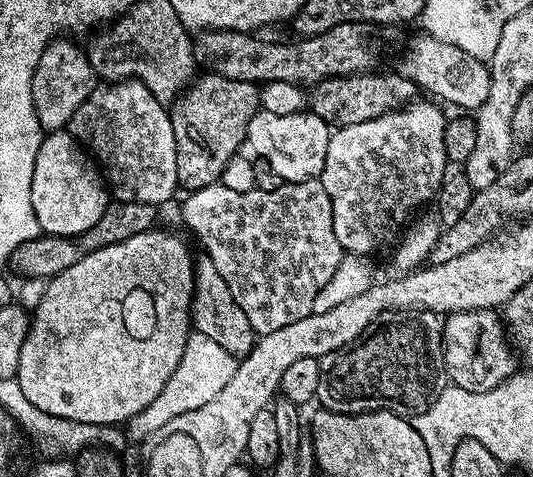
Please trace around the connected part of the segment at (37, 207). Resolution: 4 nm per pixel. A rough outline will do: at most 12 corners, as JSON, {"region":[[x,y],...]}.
{"region":[[67,129],[43,135],[32,208],[49,236],[94,226],[101,169]]}

